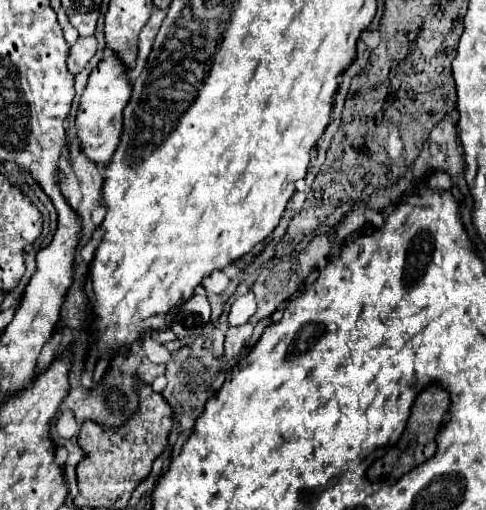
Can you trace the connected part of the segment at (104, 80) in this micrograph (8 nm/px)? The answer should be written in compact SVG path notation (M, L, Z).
M105 56L89 74L87 86L79 100L79 110L75 116L77 138L81 144L81 152L95 164L107 164L119 144L119 134L123 128L123 108L131 98L131 84L125 72L127 70L123 70L123 66L115 62L115 58Z

